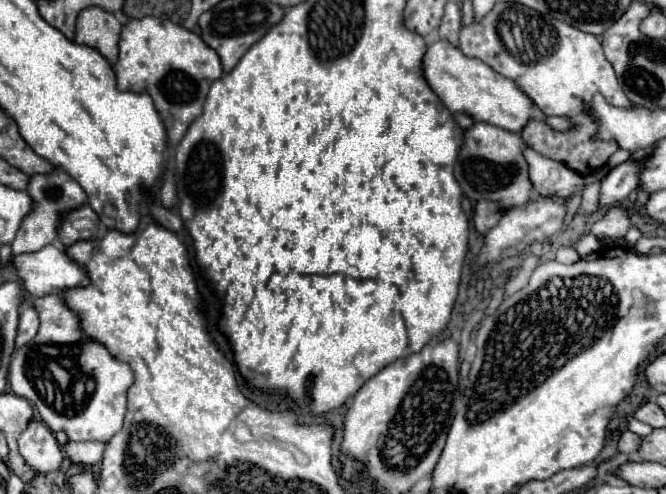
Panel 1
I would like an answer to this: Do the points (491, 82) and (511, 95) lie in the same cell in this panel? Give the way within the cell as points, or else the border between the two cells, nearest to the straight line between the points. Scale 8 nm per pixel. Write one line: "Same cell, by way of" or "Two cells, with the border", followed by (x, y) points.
Same cell, by way of (501, 93)

